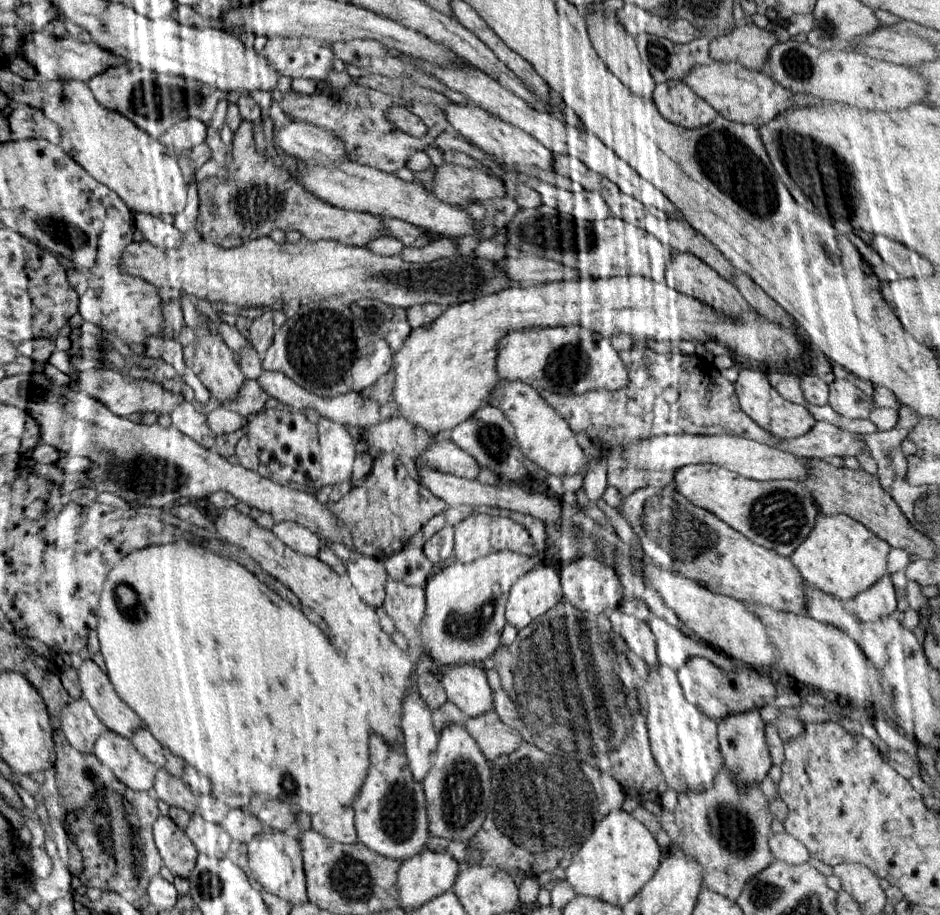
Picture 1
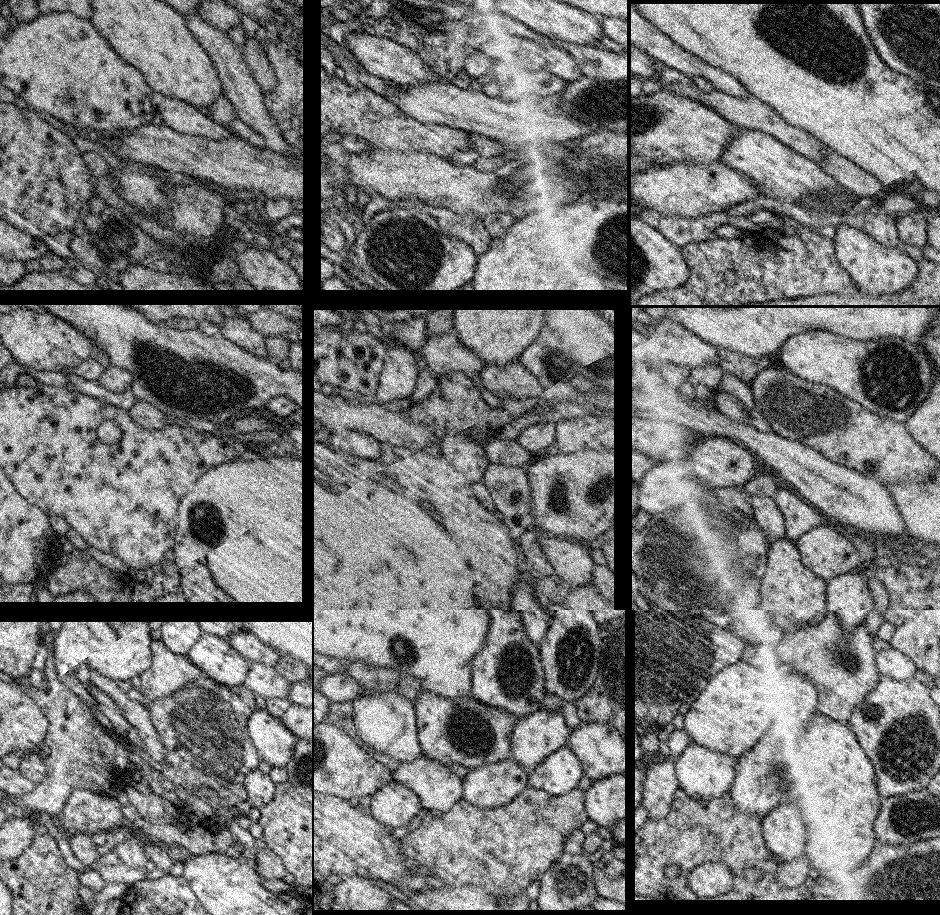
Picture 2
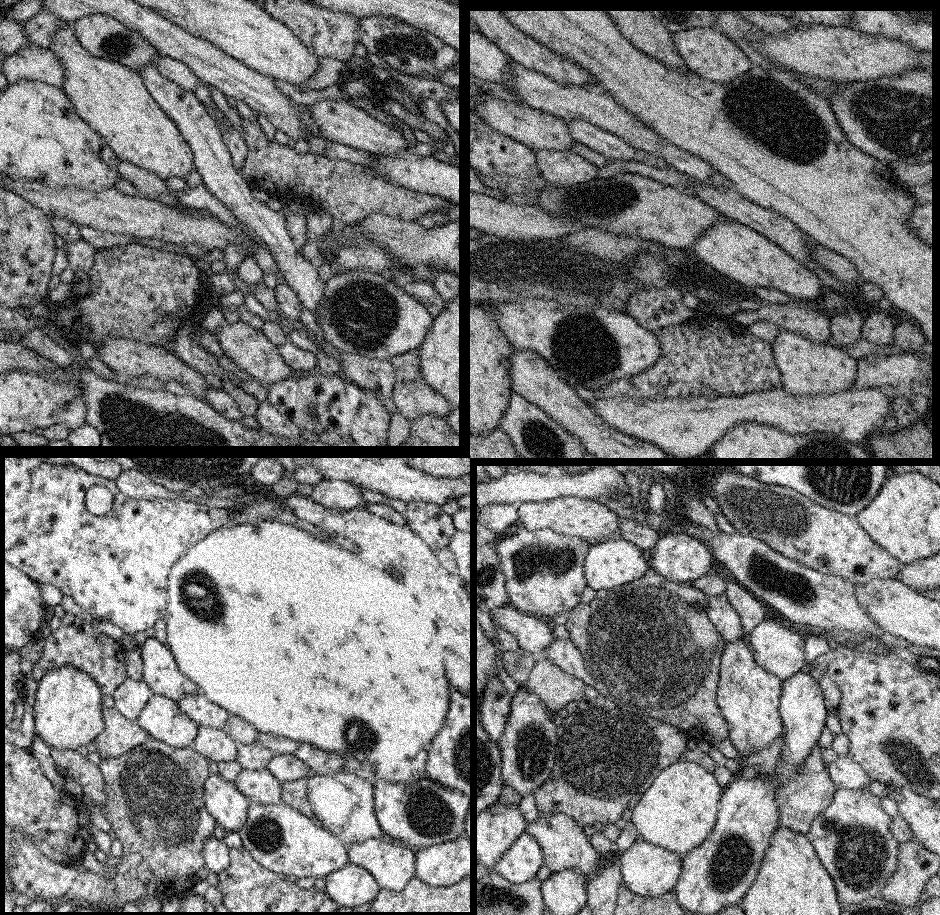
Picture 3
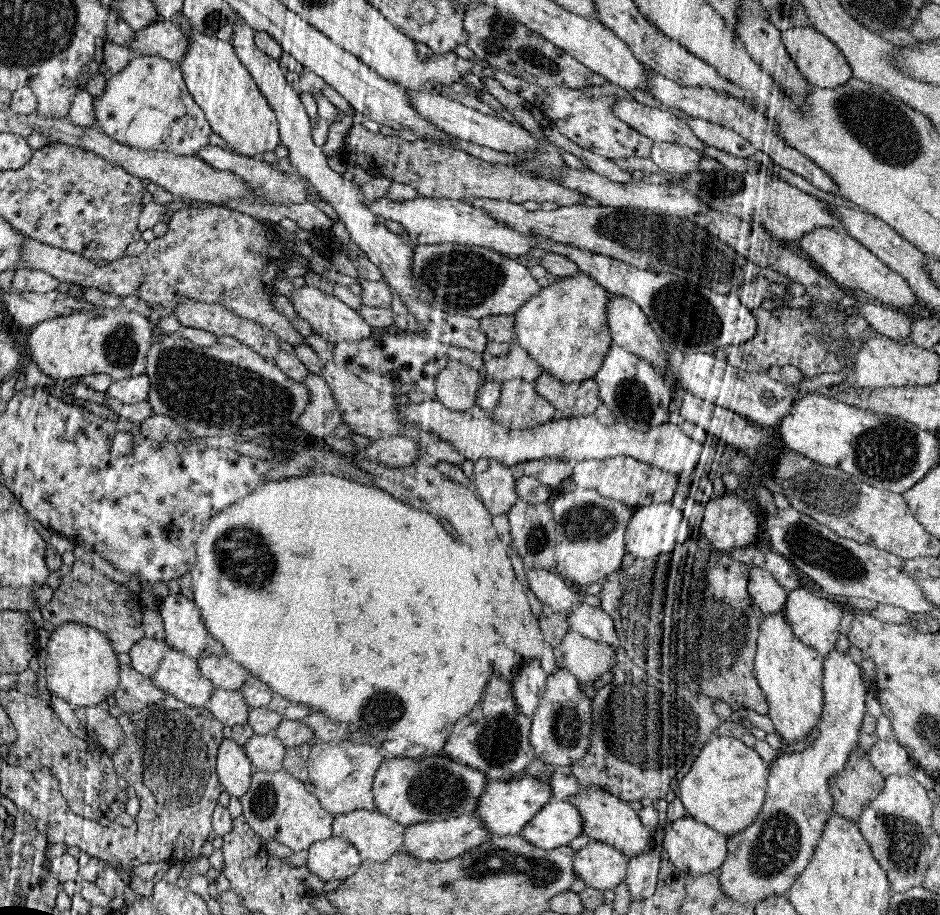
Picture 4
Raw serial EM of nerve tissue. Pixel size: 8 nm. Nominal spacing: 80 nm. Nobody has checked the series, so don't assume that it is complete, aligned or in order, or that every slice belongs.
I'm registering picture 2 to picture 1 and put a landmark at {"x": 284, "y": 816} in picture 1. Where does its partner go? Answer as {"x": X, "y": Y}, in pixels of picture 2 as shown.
{"x": 393, "y": 673}

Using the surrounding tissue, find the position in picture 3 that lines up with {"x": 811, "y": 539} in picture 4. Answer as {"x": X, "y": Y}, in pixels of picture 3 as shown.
{"x": 769, "y": 569}

